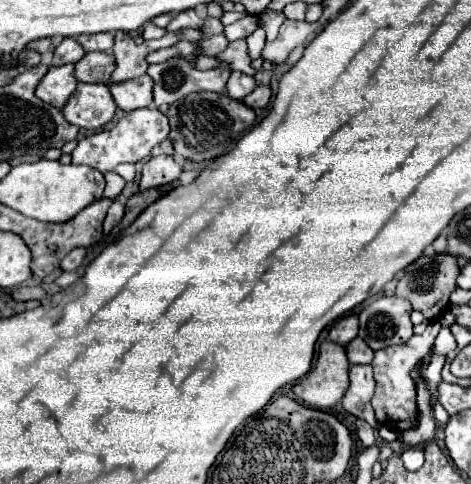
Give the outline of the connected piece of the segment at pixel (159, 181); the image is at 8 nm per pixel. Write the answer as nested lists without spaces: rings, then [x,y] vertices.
[[[165,154],[153,156],[153,158],[149,158],[147,164],[143,166],[141,190],[169,184],[169,182],[177,180],[179,174],[181,174],[181,166],[177,164],[177,160],[175,160],[173,156],[165,156]]]

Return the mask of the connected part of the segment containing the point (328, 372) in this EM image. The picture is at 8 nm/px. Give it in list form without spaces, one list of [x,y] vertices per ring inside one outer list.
[[[325,340],[319,346],[317,364],[299,382],[295,382],[295,396],[311,408],[333,408],[349,388],[349,360],[345,348]]]

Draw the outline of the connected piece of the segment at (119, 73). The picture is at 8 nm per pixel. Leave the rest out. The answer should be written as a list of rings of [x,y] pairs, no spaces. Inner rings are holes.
[[[115,32],[115,46],[113,46],[113,56],[117,62],[117,68],[113,72],[113,82],[125,82],[125,80],[133,80],[139,78],[147,72],[147,60],[145,56],[149,52],[155,52],[159,48],[165,46],[173,46],[177,42],[177,34],[175,32],[167,32],[163,38],[159,40],[147,40],[141,46],[133,42],[133,38],[125,32]]]

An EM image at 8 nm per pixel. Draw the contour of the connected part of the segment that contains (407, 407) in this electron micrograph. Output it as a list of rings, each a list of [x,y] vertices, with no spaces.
[[[439,321],[430,323],[421,336],[412,336],[409,342],[389,346],[385,350],[375,352],[373,360],[373,370],[375,370],[375,396],[371,400],[377,420],[393,430],[409,430],[411,426],[417,424],[417,420],[411,420],[417,416],[417,404],[415,404],[415,384],[409,376],[409,370],[417,364],[417,360],[423,360],[435,342],[435,336],[439,333],[441,324]]]

